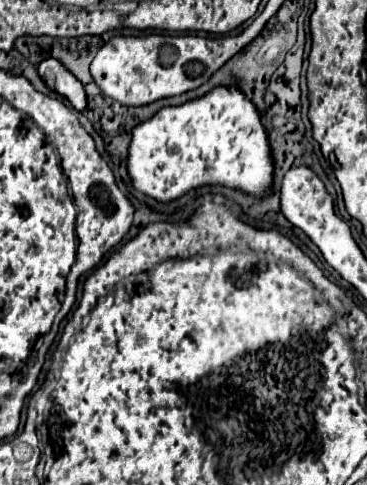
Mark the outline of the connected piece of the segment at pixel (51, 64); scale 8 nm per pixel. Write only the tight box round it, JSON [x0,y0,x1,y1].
[37,57,87,111]

